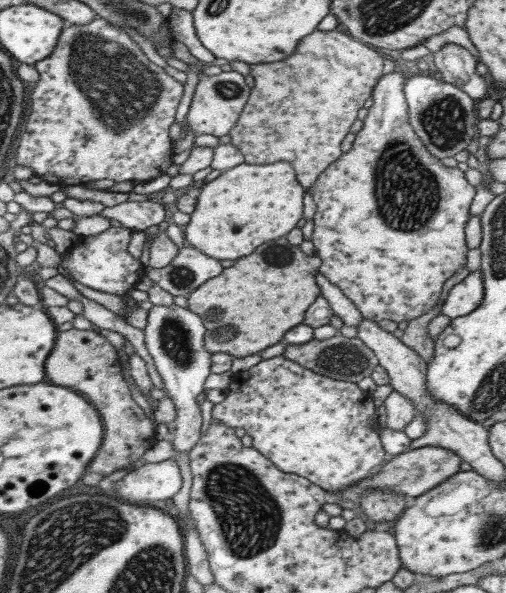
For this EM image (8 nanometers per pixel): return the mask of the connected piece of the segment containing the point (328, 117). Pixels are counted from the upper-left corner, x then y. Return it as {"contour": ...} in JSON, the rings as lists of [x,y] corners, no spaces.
{"contour":[[[316,29],[298,42],[296,50],[288,58],[280,62],[249,65],[249,74],[254,78],[254,84],[249,88],[249,97],[234,128],[229,132],[229,143],[242,153],[244,163],[267,165],[282,160],[290,162],[296,172],[296,180],[304,188],[310,186],[316,177],[341,155],[340,142],[356,120],[356,112],[364,106],[366,99],[371,97],[373,86],[382,72],[382,60],[383,55],[380,52],[370,49],[350,35],[335,29],[326,32]]]}

